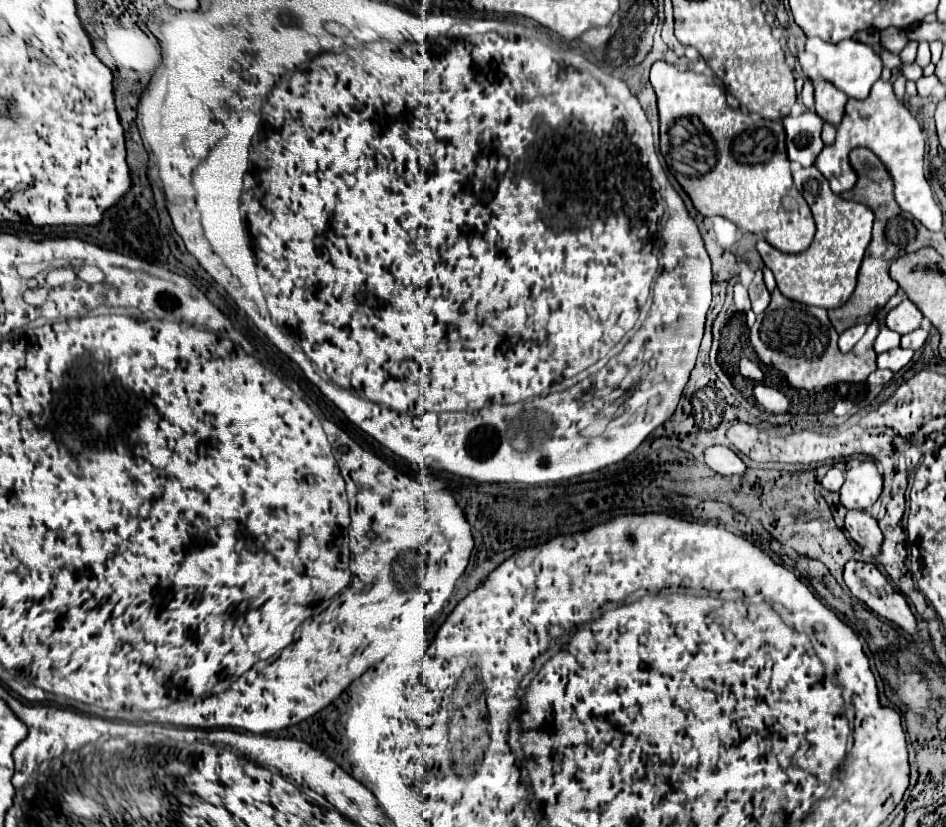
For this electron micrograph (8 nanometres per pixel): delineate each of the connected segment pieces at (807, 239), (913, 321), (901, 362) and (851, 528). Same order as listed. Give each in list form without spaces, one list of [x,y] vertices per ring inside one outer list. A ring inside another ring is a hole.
[[[665,61],[651,67],[651,85],[659,101],[661,153],[695,209],[705,217],[721,215],[749,233],[763,235],[783,253],[805,251],[813,241],[815,223],[793,185],[783,125],[767,119],[755,123],[727,105],[723,89],[711,77],[679,71]]]
[[[901,293],[903,301],[891,309],[885,317],[885,325],[891,329],[891,331],[897,331],[899,335],[905,335],[905,333],[911,333],[915,329],[921,327],[921,321],[923,321],[923,315],[921,311]]]
[[[891,349],[891,351],[885,351],[881,355],[877,355],[877,365],[879,369],[891,369],[891,371],[899,371],[901,367],[905,367],[913,357],[913,351],[911,349]]]
[[[847,513],[845,517],[845,527],[851,535],[851,539],[871,551],[871,557],[877,561],[881,555],[881,543],[883,543],[883,533],[877,525],[877,521],[869,513]]]

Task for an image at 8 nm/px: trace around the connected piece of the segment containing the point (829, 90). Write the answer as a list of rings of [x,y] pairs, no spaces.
[[[821,81],[815,85],[815,111],[823,121],[837,127],[841,123],[845,103],[847,103],[847,97],[843,97],[843,93],[835,89],[835,85],[827,81]]]

